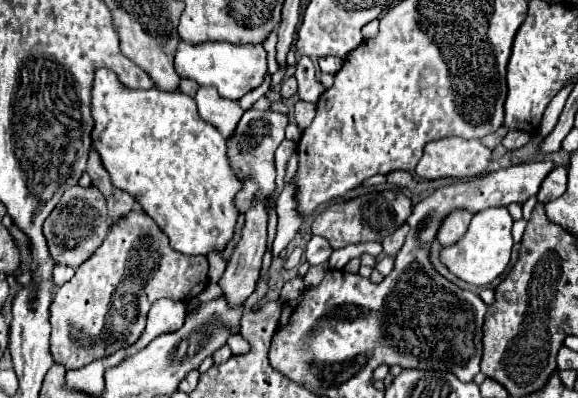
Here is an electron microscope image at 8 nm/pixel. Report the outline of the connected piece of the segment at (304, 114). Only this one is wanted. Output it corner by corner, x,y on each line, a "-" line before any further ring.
299,100
297,104
295,104
295,120
297,120
297,124
305,130
311,122
313,122
313,118
315,118
315,112
317,112
317,106
315,104
311,104
311,102
303,102
303,100

